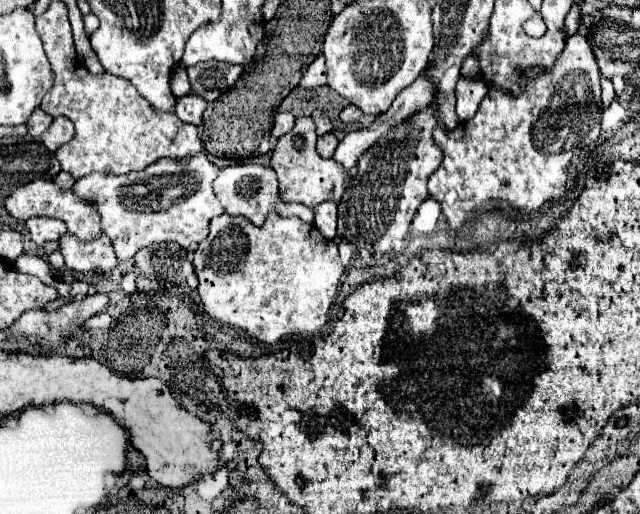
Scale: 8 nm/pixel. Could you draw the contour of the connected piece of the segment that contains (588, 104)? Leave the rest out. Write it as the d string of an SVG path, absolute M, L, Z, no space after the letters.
M573 34L565 42L565 52L555 60L555 66L541 74L537 80L527 82L523 94L501 94L489 90L483 98L477 114L469 122L461 122L457 130L445 134L435 130L435 142L443 148L443 162L429 178L429 194L441 204L443 214L451 230L459 230L475 208L481 208L489 200L501 200L513 204L523 212L535 212L545 202L557 200L565 194L567 168L575 156L571 146L585 146L595 142L601 132L601 86L599 66L593 50L583 34Z

